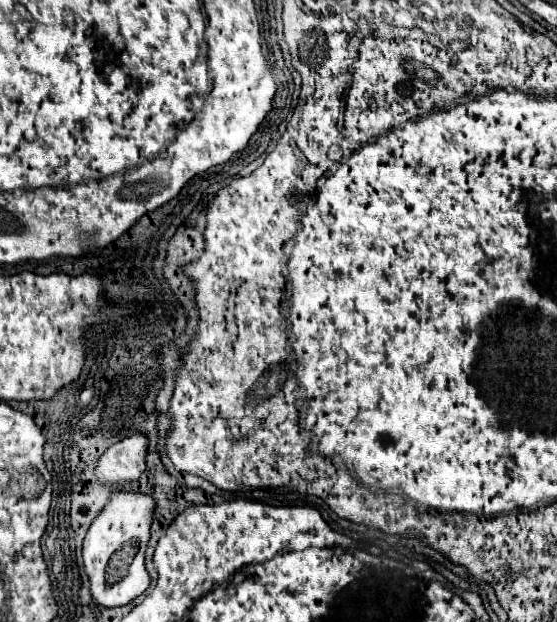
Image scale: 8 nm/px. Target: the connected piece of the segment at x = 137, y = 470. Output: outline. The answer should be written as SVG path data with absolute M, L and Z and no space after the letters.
M133 433L113 447L109 447L97 467L97 477L101 481L135 481L145 471L147 457L147 435Z

